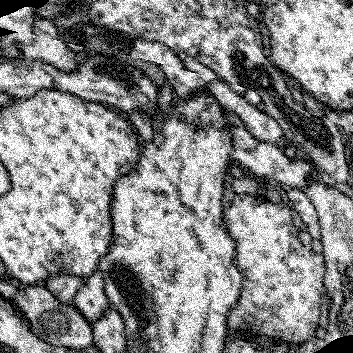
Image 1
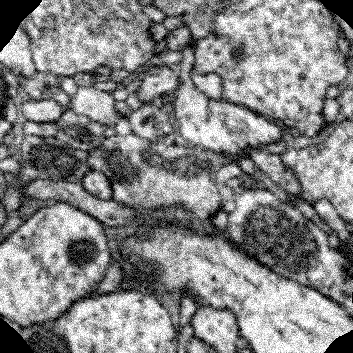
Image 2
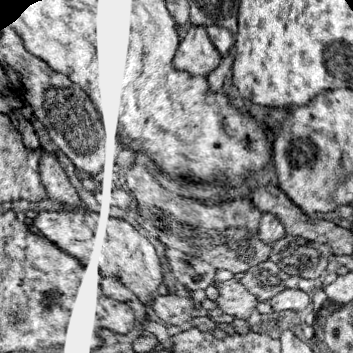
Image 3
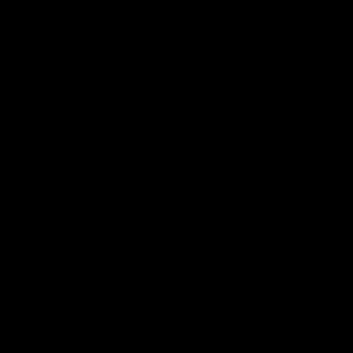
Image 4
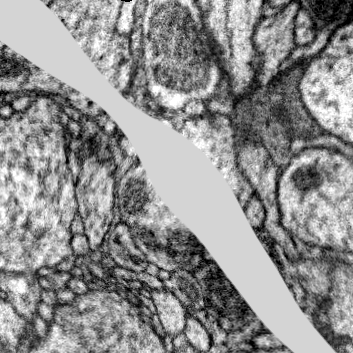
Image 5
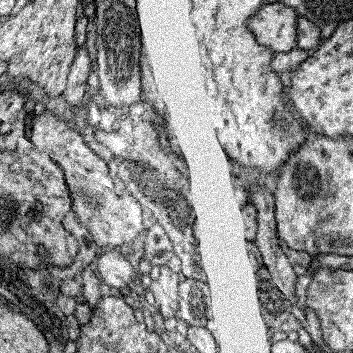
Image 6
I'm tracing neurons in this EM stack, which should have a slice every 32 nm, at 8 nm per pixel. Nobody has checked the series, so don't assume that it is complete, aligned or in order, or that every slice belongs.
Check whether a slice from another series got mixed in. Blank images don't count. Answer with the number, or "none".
1

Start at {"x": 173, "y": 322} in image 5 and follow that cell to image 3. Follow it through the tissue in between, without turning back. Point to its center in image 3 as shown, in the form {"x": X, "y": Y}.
{"x": 234, "y": 299}

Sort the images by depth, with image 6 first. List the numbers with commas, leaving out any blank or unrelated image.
6, 3, 2, 5

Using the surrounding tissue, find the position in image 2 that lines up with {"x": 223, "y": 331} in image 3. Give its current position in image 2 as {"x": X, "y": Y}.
{"x": 101, "y": 72}

